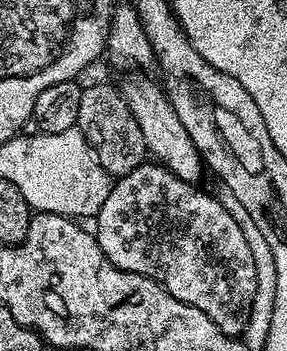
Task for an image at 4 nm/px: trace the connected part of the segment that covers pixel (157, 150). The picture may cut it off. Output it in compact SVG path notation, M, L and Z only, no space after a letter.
M132 71L127 74L124 82L119 82L118 88L124 96L130 111L137 120L138 128L142 131L142 138L145 139L147 152L155 158L164 168L170 170L178 179L183 181L199 182L199 177L206 173L204 160L200 158L198 147L190 139L190 131L182 127L182 119L174 111L171 102L168 101L168 94L164 92L159 84L156 85L140 71Z

